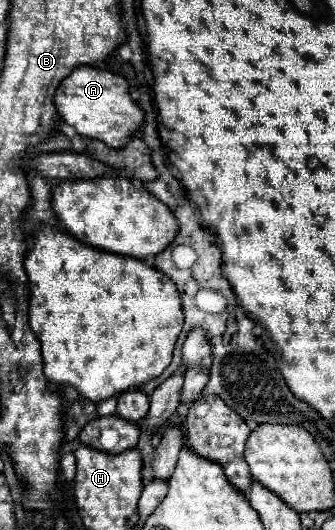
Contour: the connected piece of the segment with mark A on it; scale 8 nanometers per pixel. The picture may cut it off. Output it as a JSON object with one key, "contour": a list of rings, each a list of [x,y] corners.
{"contour":[[[93,66],[75,68],[73,74],[65,78],[57,88],[55,104],[61,118],[81,136],[101,140],[109,148],[123,148],[129,142],[131,134],[135,134],[145,122],[145,112],[131,98],[127,80],[119,74],[105,72]]]}

